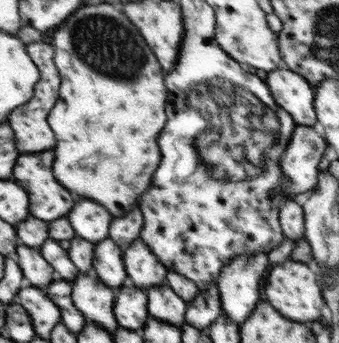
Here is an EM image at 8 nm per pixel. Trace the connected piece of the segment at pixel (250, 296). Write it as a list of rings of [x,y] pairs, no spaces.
[[[269,253],[248,254],[227,265],[220,276],[225,311],[241,327],[262,301],[262,279],[270,269]]]

